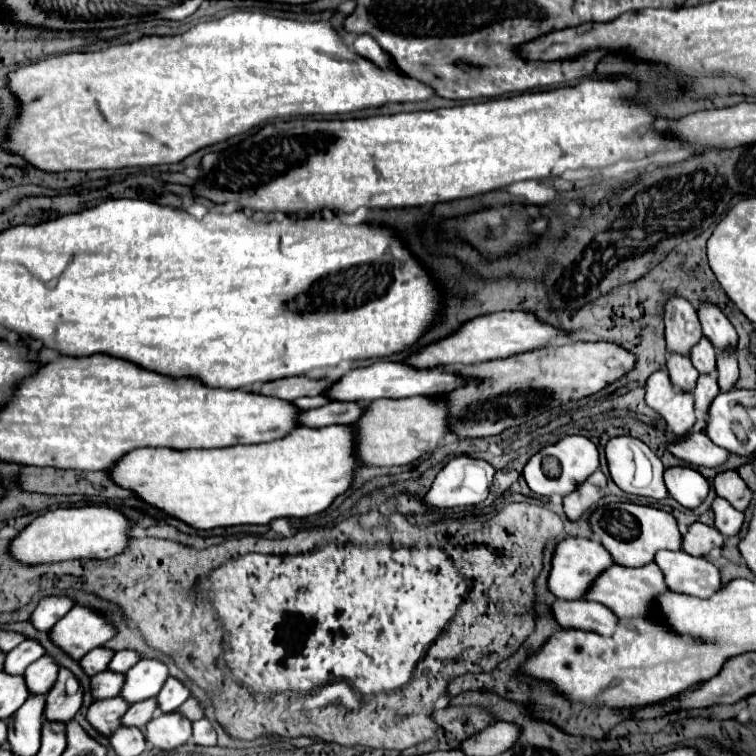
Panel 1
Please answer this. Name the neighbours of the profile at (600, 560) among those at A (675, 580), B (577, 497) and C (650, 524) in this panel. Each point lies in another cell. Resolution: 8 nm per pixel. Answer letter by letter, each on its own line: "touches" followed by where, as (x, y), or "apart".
A: apart
B: apart
C: touches (605, 548)

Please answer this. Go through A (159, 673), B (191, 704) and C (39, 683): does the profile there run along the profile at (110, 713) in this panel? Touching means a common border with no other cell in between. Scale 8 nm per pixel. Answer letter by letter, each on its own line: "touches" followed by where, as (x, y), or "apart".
A: touches (124, 700)
B: apart
C: apart

